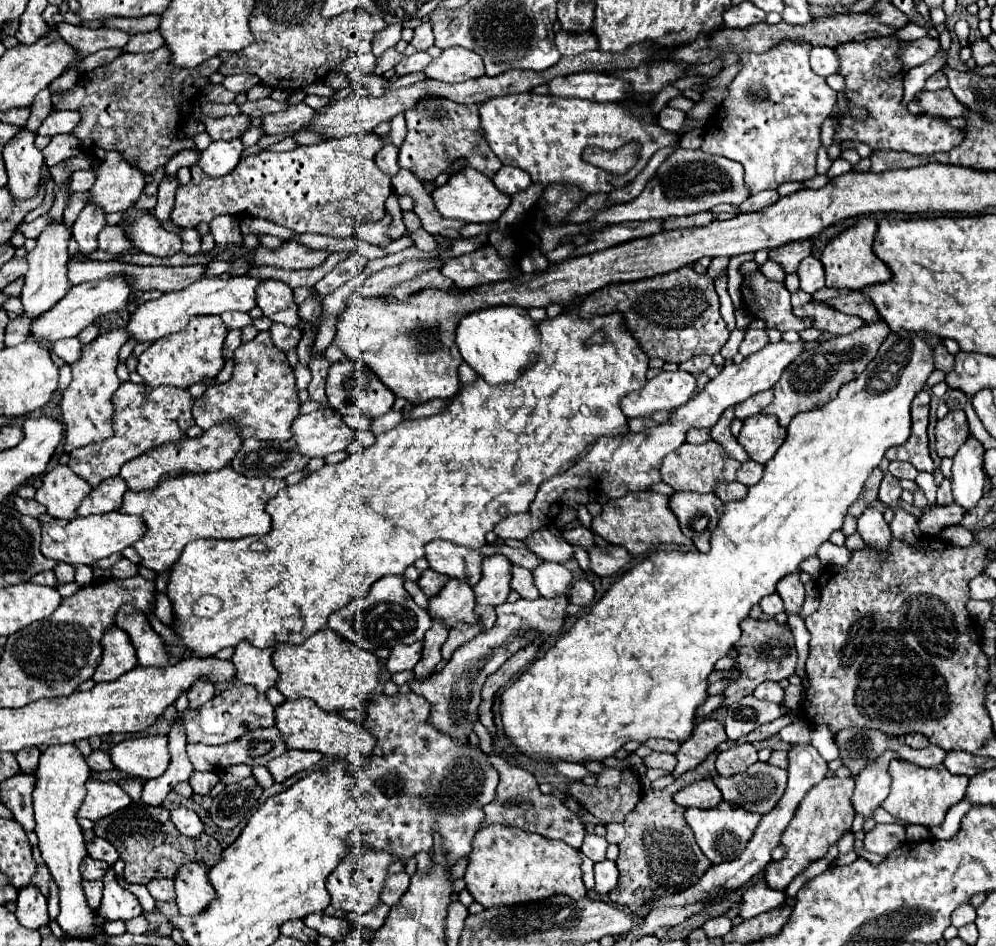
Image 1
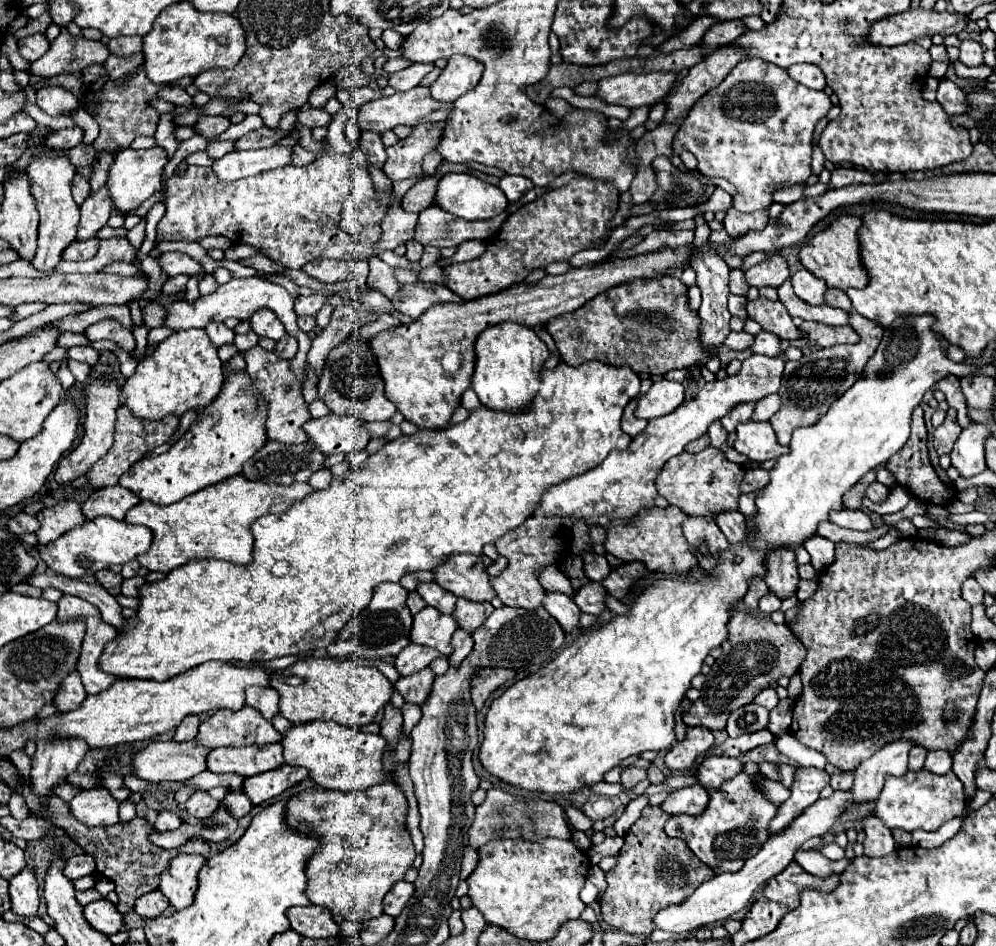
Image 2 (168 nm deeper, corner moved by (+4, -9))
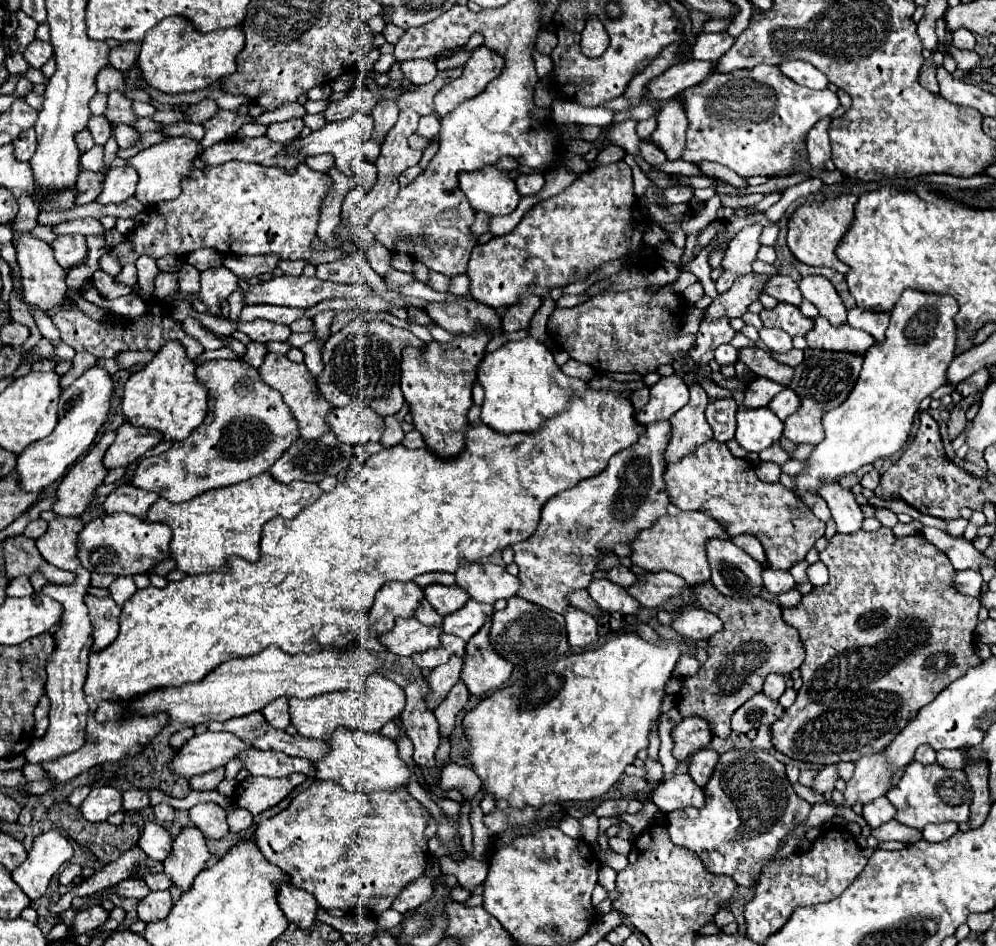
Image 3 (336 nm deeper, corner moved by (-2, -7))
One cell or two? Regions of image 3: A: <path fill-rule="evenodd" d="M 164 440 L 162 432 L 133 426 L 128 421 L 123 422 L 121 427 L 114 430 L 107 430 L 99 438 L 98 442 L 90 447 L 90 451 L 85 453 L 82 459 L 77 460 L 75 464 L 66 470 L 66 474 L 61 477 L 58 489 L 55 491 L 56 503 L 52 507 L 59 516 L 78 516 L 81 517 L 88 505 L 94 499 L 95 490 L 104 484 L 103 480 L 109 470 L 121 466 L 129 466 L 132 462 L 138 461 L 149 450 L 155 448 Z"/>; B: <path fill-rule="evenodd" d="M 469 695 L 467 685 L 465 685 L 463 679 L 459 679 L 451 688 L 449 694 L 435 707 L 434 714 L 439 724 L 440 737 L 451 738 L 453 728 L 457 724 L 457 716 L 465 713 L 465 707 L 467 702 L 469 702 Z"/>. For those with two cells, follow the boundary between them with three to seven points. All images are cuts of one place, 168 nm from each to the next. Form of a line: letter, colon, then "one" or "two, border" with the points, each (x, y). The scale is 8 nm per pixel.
A: two, border (116, 431), (113, 443), (104, 452), (101, 460), (108, 470)
B: one

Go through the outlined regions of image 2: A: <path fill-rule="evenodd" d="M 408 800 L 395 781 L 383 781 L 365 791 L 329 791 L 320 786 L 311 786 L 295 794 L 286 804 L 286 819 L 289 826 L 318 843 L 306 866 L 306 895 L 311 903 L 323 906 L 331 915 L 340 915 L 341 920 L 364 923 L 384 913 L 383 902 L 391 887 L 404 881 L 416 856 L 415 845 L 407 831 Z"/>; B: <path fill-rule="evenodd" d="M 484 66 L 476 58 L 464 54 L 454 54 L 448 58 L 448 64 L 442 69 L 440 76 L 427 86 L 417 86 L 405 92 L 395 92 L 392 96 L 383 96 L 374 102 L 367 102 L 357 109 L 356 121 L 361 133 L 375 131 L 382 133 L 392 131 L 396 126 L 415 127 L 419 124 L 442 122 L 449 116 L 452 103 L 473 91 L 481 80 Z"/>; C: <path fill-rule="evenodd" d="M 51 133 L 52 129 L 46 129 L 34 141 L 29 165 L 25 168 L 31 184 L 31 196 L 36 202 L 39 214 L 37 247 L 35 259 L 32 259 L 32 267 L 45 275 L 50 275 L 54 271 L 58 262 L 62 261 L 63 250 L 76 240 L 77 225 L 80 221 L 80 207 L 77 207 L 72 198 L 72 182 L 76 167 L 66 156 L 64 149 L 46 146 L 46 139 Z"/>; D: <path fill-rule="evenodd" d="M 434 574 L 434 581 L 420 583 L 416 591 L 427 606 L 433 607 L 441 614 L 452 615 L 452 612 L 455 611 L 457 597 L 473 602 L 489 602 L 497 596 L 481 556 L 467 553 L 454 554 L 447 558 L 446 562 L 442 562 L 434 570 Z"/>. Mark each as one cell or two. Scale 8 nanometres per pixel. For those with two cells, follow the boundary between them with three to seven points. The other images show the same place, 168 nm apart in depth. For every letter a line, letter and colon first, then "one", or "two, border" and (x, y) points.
A: one
B: two, border (430, 87), (429, 94), (433, 98), (451, 103)
C: one
D: two, border (433, 581), (436, 581), (456, 597)

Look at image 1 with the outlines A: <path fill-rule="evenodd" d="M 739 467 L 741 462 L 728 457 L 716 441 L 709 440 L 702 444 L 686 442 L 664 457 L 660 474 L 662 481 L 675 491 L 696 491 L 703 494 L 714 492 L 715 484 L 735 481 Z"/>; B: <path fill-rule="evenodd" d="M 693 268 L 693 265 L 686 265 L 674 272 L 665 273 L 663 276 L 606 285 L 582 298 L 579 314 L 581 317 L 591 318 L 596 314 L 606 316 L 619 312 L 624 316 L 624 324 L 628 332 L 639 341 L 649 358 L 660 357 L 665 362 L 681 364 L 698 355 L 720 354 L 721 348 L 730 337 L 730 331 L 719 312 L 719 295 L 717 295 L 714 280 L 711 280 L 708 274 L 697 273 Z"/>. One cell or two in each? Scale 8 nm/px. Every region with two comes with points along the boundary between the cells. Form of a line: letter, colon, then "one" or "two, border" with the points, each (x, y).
A: one
B: one

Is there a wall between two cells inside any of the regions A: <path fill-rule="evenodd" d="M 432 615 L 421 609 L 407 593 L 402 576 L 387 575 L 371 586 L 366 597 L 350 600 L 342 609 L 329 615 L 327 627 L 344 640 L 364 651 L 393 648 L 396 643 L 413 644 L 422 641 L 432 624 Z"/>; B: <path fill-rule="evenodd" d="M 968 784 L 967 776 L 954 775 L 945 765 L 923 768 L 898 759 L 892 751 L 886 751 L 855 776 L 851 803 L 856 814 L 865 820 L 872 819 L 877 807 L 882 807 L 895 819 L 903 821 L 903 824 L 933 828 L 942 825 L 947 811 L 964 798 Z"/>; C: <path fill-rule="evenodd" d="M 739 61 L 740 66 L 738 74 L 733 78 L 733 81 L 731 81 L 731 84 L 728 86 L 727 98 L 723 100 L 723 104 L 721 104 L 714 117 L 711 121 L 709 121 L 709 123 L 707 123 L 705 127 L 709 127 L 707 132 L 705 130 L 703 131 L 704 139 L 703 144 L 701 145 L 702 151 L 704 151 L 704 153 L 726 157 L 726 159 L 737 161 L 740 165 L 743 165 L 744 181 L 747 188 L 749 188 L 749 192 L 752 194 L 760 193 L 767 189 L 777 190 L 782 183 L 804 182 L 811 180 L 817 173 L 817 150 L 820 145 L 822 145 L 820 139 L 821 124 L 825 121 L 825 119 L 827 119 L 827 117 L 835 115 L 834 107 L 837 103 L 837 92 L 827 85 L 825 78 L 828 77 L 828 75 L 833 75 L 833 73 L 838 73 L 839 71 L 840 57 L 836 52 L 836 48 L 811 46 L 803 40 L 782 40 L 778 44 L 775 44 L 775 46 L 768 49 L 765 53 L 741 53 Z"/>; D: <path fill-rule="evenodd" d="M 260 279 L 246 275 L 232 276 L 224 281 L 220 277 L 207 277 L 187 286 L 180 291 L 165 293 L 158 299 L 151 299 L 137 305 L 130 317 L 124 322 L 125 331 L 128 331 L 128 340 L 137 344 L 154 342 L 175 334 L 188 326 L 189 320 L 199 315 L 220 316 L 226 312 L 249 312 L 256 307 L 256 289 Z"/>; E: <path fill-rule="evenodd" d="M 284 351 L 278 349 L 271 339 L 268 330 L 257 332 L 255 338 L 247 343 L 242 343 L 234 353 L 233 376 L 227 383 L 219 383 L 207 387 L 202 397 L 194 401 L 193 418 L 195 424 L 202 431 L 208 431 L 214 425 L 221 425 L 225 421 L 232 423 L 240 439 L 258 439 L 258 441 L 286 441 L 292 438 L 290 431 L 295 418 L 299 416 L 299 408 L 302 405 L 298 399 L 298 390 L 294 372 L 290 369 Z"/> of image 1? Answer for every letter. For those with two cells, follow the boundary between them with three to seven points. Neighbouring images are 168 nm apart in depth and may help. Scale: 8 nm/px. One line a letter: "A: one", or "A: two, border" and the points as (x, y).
A: one
B: two, border (896, 758), (887, 765), (890, 776), (889, 792), (881, 806)
C: two, border (814, 46), (809, 53), (809, 66), (820, 76), (825, 77)
D: one
E: one

